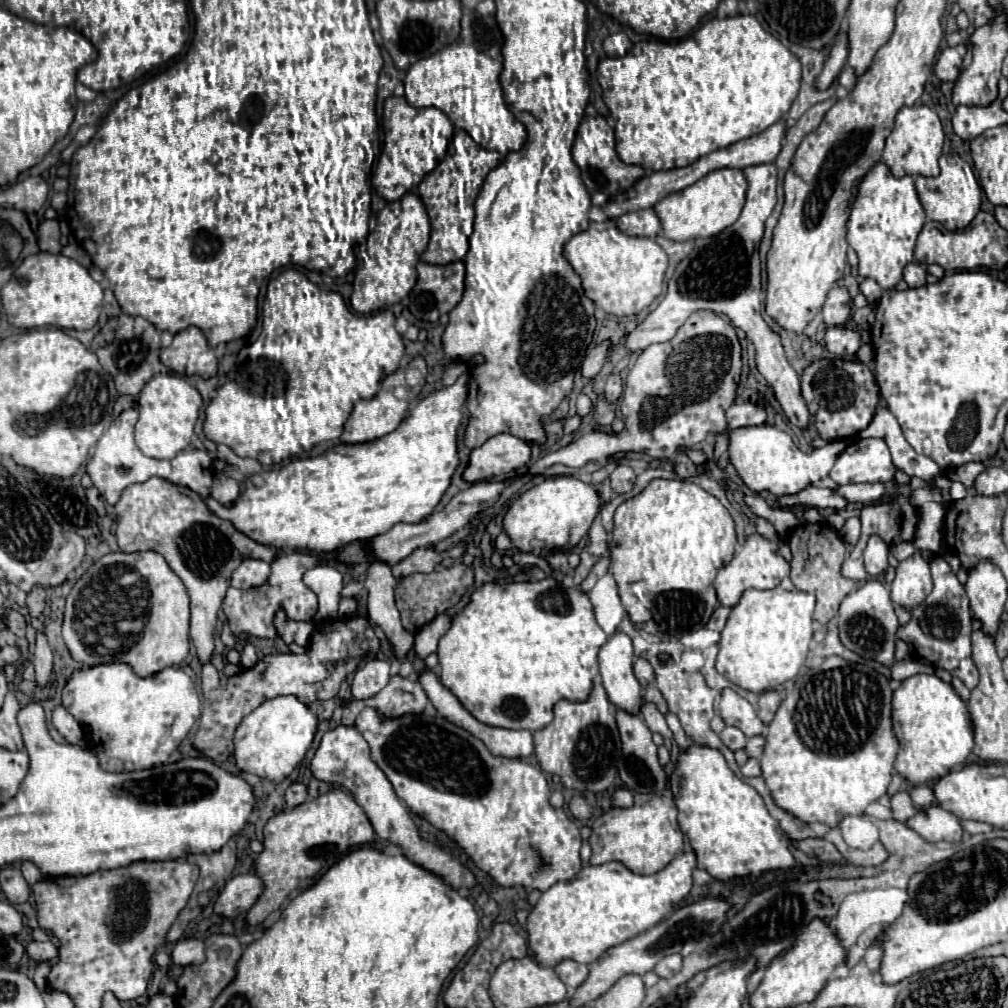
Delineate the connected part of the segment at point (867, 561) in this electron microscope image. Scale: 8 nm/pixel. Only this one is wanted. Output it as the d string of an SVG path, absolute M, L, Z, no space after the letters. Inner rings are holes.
M870 536L864 550L864 566L870 576L878 576L888 568L888 544L880 536Z

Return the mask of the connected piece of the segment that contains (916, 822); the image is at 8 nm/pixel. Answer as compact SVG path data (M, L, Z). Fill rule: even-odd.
M938 804L918 810L912 818L906 820L906 826L930 842L962 840L962 828L958 818L952 812L946 812L944 808L940 808Z

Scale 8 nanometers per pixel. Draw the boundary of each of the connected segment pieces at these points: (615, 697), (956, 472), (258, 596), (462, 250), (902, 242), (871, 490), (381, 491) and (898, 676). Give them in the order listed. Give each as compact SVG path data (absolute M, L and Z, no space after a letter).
M614 632L608 638L608 642L600 648L598 662L610 704L614 708L638 714L642 698L640 698L640 684L632 672L634 652L630 636L626 636L624 632Z
M969 462L952 470L948 477L952 481L961 482L966 488L971 488L976 477L984 470L986 467L981 462Z
M278 552L276 558L272 560L272 574L266 580L266 584L262 584L258 588L250 588L250 590L230 588L226 592L222 610L228 616L228 626L232 628L232 632L234 634L246 632L246 634L252 634L258 638L278 636L274 630L274 624L272 624L272 618L274 618L274 612L278 606L284 606L286 614L292 620L304 620L304 622L314 620L314 616L316 616L314 614L314 592L308 586L304 586L302 574L306 570L310 570L312 566L316 566L316 562L318 562L316 556L306 556L300 552L290 552L290 554Z
M456 130L442 164L438 164L438 168L434 168L434 172L430 172L430 176L426 176L422 184L418 184L418 194L428 210L432 224L430 244L426 252L422 252L420 260L440 266L464 260L469 249L469 236L473 232L476 196L486 174L494 170L500 160L502 156L496 150L484 150L466 132Z
M884 162L874 164L868 170L868 174L862 178L862 182L858 184L858 194L856 194L856 200L852 204L850 218L848 218L848 244L858 254L858 260L860 260L858 274L874 278L882 288L894 288L902 280L904 266L908 262L912 262L914 244L916 244L916 238L918 238L922 226L924 226L924 208L918 200L918 194L914 188L914 178L912 176L896 178L896 176L892 176L892 172L888 170L888 166Z
M874 482L874 484L848 484L836 488L840 496L844 496L848 502L872 502L886 494L886 484Z
M464 372L456 384L434 390L420 402L416 402L402 424L372 442L364 444L338 444L316 458L292 460L280 470L264 472L266 484L262 488L252 482L246 484L246 492L240 494L234 508L218 504L214 498L206 498L208 508L230 520L240 532L258 540L260 544L270 544L278 550L314 550L334 554L348 546L350 542L366 542L366 538L380 536L388 532L396 522L422 522L438 506L442 494L448 490L452 476L460 464L458 458L458 428L462 424L462 408L468 396L470 372Z
M910 658L900 660L900 662L896 662L896 664L892 666L892 678L894 678L894 680L906 680L906 678L910 678L910 676L914 676L914 674L920 674L920 672L924 672L924 674L934 674L934 668L928 666L928 664L920 664L920 662L916 662L916 660L910 660Z

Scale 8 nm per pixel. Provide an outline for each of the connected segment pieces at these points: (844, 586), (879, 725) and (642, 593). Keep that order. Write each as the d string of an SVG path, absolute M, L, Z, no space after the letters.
M800 524L790 532L790 548L792 548L792 572L790 578L798 590L810 592L816 596L816 610L814 620L820 624L828 624L836 614L838 606L844 600L846 594L850 594L856 588L854 580L848 580L840 574L840 566L846 556L846 548L838 532L834 532L826 524Z
M828 656L818 668L810 668L794 682L792 692L780 704L768 730L760 760L762 776L776 806L792 812L802 822L822 822L834 828L842 816L864 814L868 804L888 792L900 742L892 730L892 688L888 678L874 668L848 662L840 656Z
M652 480L638 496L622 502L614 514L610 560L622 604L632 624L660 640L680 638L686 632L704 628L718 606L712 582L718 570L732 560L734 548L736 532L732 516L718 498L690 480Z

